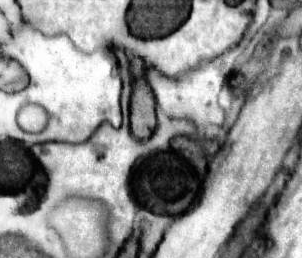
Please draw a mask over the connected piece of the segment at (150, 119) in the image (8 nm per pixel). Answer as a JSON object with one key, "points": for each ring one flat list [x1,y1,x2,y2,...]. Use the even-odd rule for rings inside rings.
{"points":[[134,59,132,73,136,83,130,101,130,129,136,139,148,139,156,129,156,103,150,87,142,77,142,61]]}

